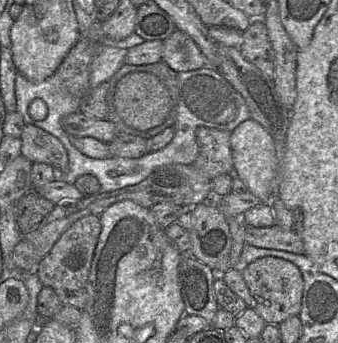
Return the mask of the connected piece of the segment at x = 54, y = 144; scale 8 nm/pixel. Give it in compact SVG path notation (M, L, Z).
M25 124L20 136L21 155L32 163L49 164L54 171L54 179L56 175L64 175L68 170L68 155L61 141L52 134L31 124Z

